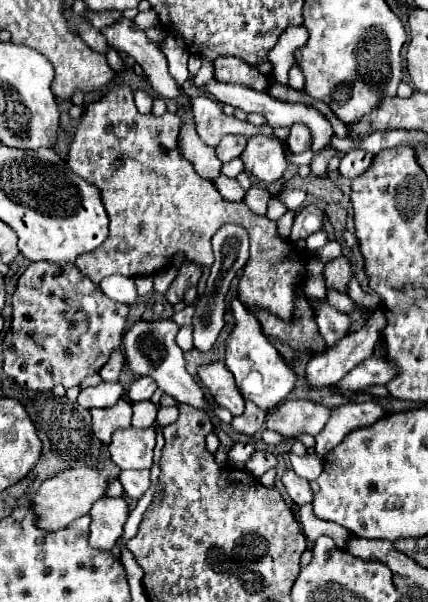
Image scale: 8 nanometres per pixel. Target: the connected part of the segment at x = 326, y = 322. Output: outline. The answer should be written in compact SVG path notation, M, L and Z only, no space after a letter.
M328 304L320 308L320 312L316 314L316 322L318 322L318 332L324 336L328 346L334 346L338 340L352 334L350 332L350 318L346 314L336 312Z

